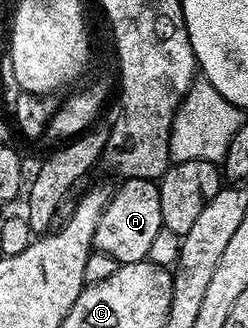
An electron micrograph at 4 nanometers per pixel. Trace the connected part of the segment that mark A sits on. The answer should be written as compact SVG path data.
M124 179L121 187L111 192L106 209L100 215L98 229L92 238L95 250L102 253L110 253L121 263L137 263L148 258L150 245L158 237L158 233L163 228L162 205L160 204L160 188L150 179Z

